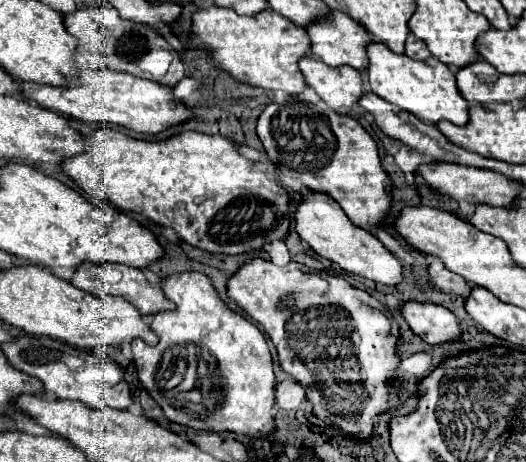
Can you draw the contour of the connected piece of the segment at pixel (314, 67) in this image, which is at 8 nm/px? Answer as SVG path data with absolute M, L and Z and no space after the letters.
M314 56L300 58L298 66L306 78L306 84L312 86L332 110L350 108L358 102L360 94L364 94L362 74L352 66L332 68Z

